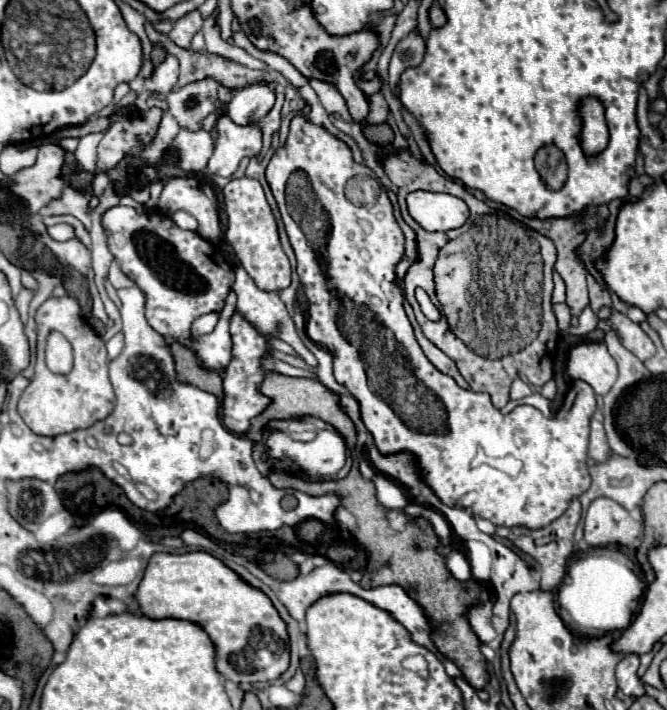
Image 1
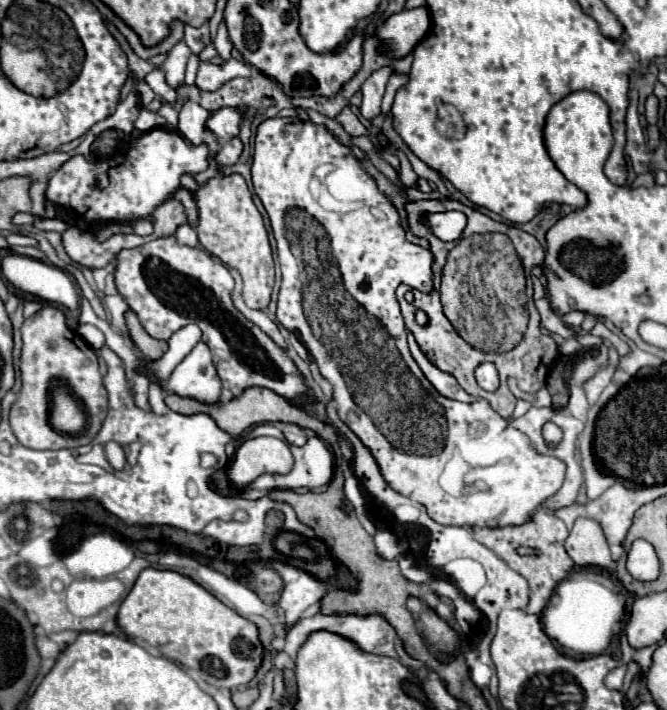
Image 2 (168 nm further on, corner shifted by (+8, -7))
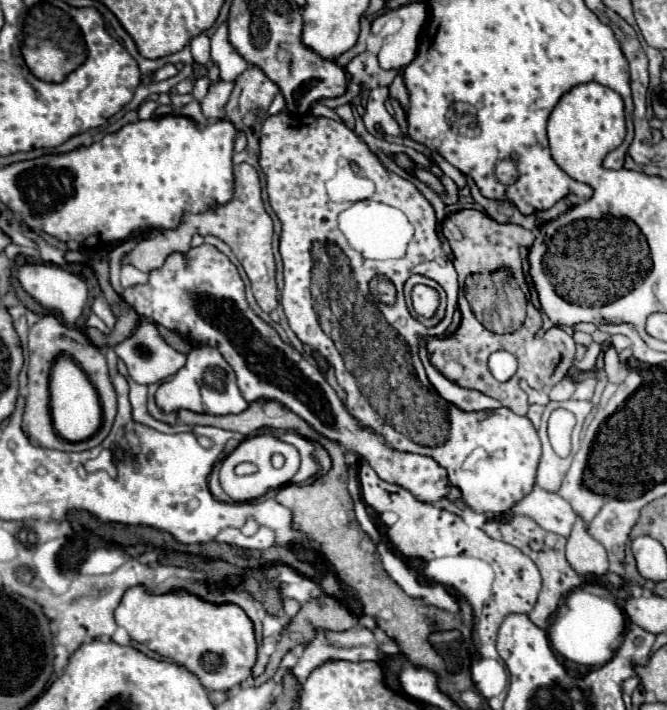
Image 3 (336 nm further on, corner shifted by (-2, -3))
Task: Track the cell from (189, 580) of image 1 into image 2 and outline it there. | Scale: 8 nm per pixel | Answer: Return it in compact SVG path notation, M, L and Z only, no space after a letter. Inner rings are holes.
M141 571L119 607L117 627L129 637L141 637L149 645L157 645L163 657L215 687L231 689L247 685L255 677L263 657L253 623L223 605L199 583L175 571Z

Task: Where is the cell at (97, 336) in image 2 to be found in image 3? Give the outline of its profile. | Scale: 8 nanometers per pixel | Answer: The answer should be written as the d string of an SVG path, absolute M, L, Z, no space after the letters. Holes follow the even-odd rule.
M145 317L139 321L137 331L129 339L125 339L119 345L115 345L115 353L125 361L127 371L129 371L129 377L135 383L143 383L143 385L165 381L167 377L175 375L185 365L185 359L187 359L183 353L179 353L173 347L169 347L163 341L163 337L159 335L159 331L153 327L153 321L151 319L145 319Z

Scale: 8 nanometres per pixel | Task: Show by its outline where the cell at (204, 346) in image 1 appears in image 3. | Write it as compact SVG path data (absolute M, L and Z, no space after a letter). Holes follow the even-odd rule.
M211 345L193 349L187 355L185 367L179 369L171 379L161 383L161 387L157 389L155 401L165 413L179 411L179 409L191 409L197 413L229 415L229 413L241 413L243 409L247 409L247 401L241 397L237 389L233 369L223 359L223 355Z

